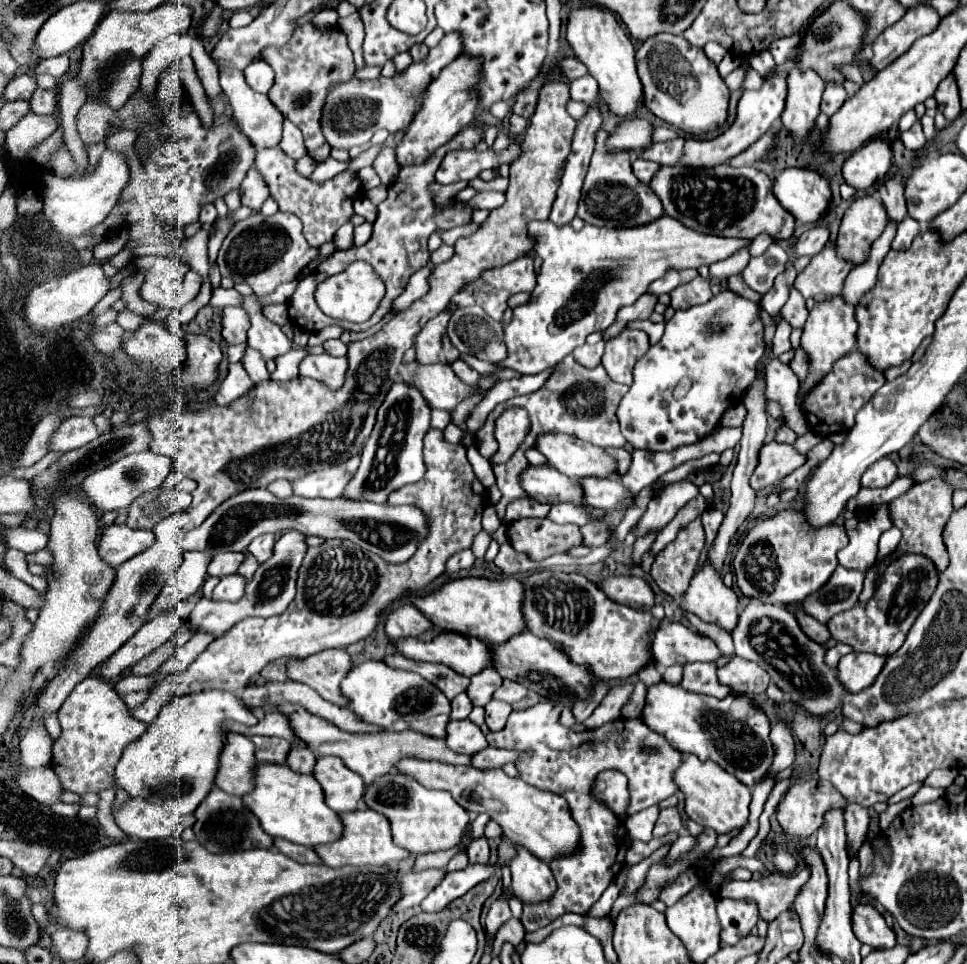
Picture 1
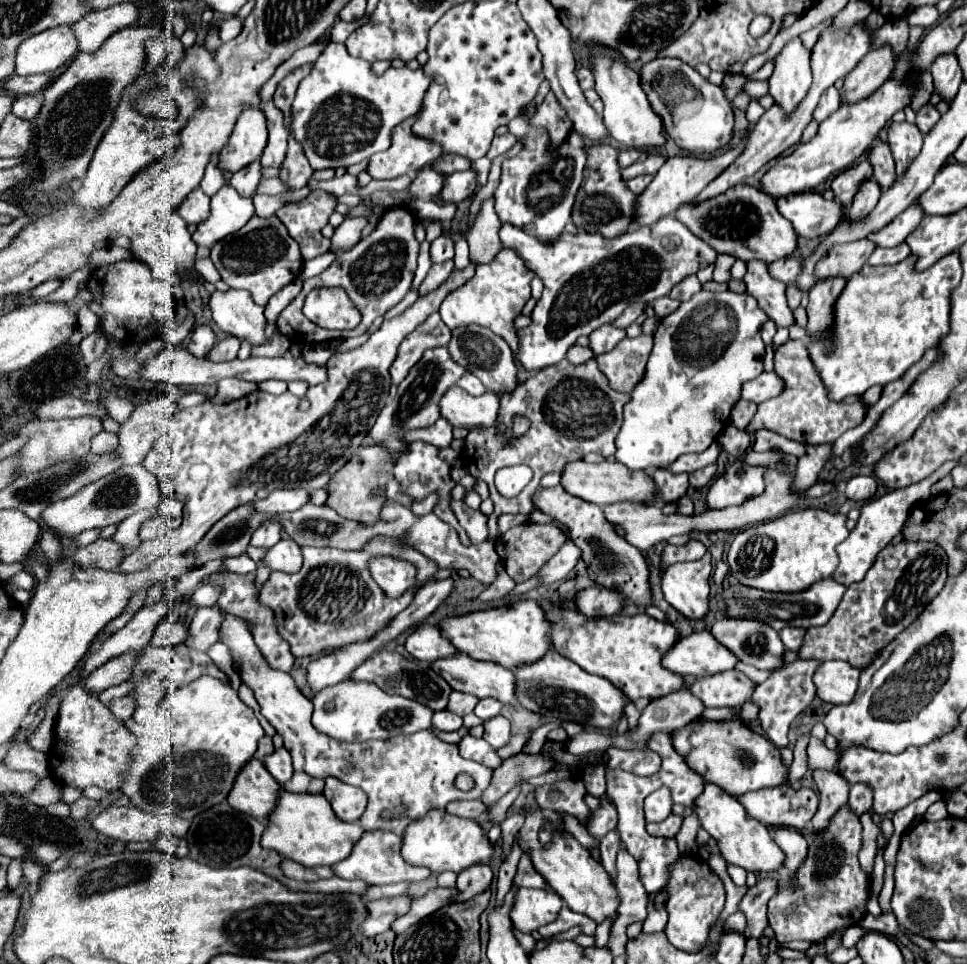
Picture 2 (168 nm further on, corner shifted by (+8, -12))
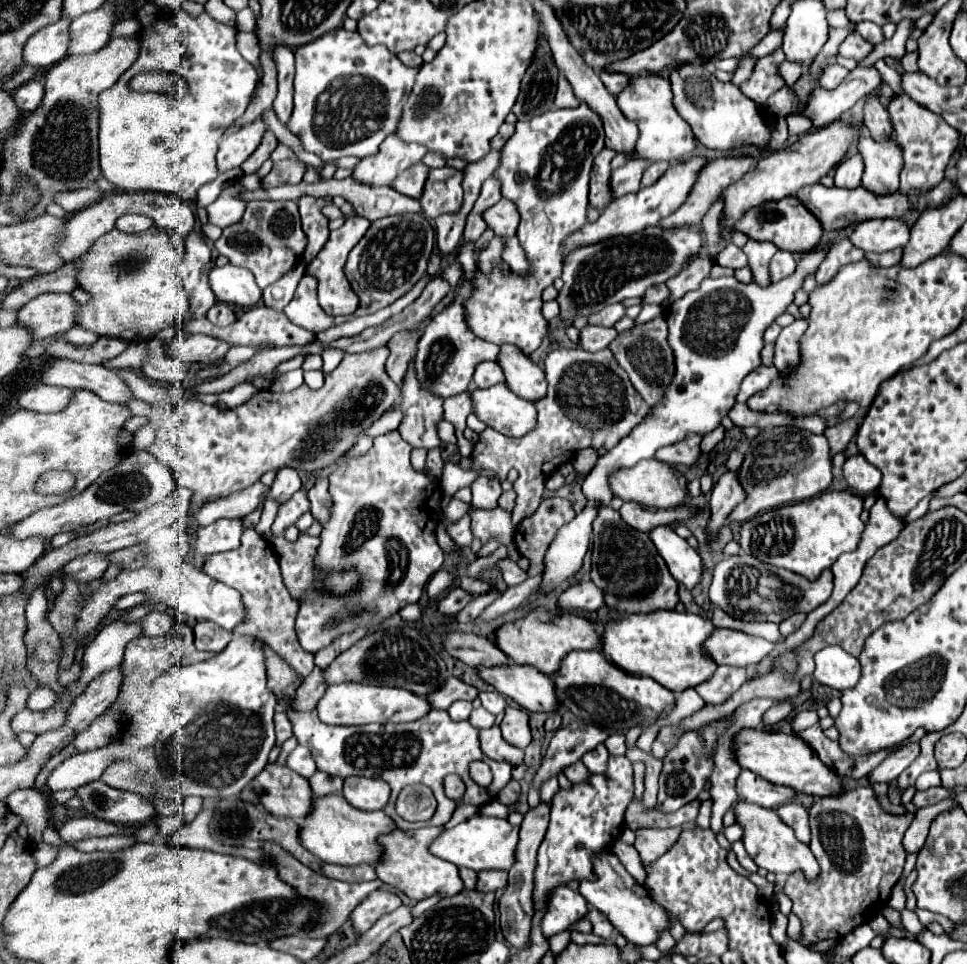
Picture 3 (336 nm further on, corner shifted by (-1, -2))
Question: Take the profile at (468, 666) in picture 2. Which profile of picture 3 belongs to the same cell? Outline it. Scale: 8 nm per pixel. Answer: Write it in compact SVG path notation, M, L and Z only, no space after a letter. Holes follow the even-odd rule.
M507 665L507 667L481 667L479 677L493 685L499 693L511 697L517 705L527 711L555 711L559 699L555 683L549 675L529 665Z

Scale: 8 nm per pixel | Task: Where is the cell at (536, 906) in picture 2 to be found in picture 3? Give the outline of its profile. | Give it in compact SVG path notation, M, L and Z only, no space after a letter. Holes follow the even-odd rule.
M559 887L551 893L549 903L547 903L547 913L541 921L545 937L553 937L557 933L569 931L577 921L581 921L587 915L589 907L587 901L581 897L581 893L569 889L569 887Z

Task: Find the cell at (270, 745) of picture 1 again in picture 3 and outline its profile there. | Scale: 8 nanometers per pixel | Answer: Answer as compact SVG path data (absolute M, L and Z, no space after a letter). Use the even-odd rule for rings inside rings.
M297 745L297 749L289 755L287 767L293 769L295 773L303 775L305 779L309 779L317 771L317 765L315 765L315 761L311 757L311 751L307 747L301 747L301 745Z

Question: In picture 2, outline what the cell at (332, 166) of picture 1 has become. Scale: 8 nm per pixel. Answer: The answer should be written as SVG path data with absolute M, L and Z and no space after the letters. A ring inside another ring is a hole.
M273 177L261 180L256 194L280 195L280 193L290 193L290 191L292 189L288 189L288 185L280 181L280 177Z

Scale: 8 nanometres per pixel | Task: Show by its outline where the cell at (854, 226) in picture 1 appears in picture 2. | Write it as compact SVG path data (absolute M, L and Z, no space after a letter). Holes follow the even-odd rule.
M872 179L864 181L864 185L860 187L860 191L856 193L856 197L852 201L848 215L850 217L868 217L868 213L872 213L874 205L878 203L880 195L882 195L882 189L878 187L876 181L872 181Z

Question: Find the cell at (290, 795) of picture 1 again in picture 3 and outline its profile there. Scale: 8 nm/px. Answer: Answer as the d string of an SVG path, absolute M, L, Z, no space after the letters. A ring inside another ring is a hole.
M341 793L325 795L315 799L311 815L307 815L305 825L301 827L301 843L311 851L319 861L333 865L377 865L383 859L383 847L379 837L395 831L397 825L383 811L361 811L355 809Z

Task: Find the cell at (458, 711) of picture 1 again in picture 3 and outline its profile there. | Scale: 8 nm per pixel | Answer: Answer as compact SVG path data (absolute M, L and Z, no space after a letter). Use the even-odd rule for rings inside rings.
M457 701L457 703L453 703L453 705L447 709L447 713L449 713L455 721L469 719L471 711L473 711L473 705L471 705L469 701Z

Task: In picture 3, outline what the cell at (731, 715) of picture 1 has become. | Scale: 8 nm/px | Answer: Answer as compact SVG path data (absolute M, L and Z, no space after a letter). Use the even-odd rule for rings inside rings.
M743 729L735 737L735 755L743 769L749 769L757 773L763 779L769 779L771 783L793 787L807 795L839 795L843 791L843 777L827 767L817 753L797 735L785 735L779 731L755 731L755 729Z

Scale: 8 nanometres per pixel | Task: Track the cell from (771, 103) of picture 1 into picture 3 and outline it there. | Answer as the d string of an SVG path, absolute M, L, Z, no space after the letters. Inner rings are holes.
M693 157L687 163L681 165L673 165L669 167L669 171L651 187L641 187L637 193L613 199L613 203L609 203L609 207L605 207L605 211L601 213L601 217L593 223L587 223L581 231L575 231L573 235L569 235L569 239L565 239L565 247L563 247L563 257L569 251L575 251L577 247L587 247L593 243L601 243L605 239L611 237L619 237L619 235L633 235L637 231L643 231L645 227L657 225L663 217L671 215L673 211L677 211L677 207L681 207L681 203L687 199L699 169L707 163L705 157Z

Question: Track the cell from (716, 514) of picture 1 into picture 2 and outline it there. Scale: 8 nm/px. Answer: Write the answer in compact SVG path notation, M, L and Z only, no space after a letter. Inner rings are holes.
M710 553L692 563L676 563L662 575L664 599L686 619L704 619L710 613Z

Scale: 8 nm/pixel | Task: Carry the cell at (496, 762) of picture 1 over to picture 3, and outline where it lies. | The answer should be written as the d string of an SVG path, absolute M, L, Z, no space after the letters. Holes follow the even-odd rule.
M511 779L511 783L507 783L507 785L503 787L503 791L497 795L497 801L503 803L503 805L507 805L507 807L511 807L511 805L517 803L519 793L521 793L521 785L519 785L519 781Z

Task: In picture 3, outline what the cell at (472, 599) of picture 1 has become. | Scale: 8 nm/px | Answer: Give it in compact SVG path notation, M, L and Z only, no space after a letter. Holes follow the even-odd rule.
M537 607L527 617L503 625L497 633L497 645L509 659L517 665L531 665L543 671L545 675L553 675L559 671L559 665L563 657L569 651L595 651L601 649L601 633L597 631L597 625L585 617L567 613L567 615L553 615L553 611Z

